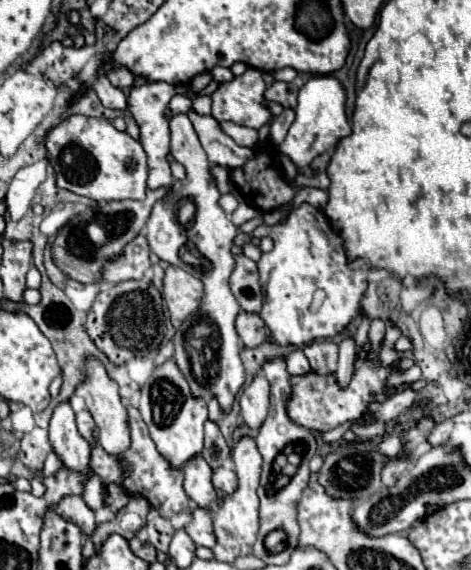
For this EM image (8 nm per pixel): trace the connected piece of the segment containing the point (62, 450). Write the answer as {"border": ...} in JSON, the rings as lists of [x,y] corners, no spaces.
{"border":[[[62,401],[56,405],[54,415],[50,419],[50,441],[68,469],[88,473],[90,443],[78,433],[70,401]]]}

